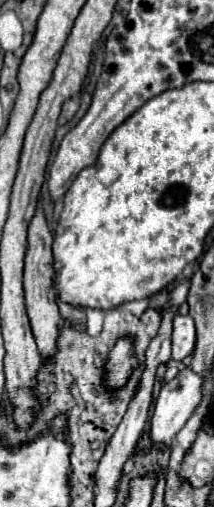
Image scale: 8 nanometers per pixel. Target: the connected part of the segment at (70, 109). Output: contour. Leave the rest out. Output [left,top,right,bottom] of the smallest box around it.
[60,98,80,124]

